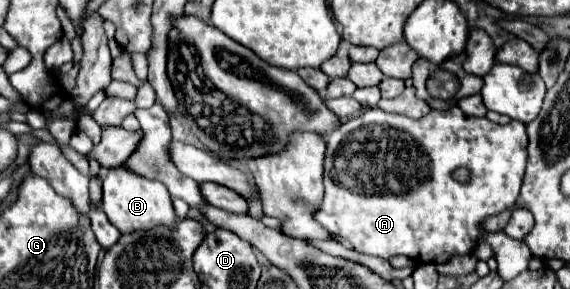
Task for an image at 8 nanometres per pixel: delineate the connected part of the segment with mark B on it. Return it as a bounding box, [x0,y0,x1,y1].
[103,166,177,234]

